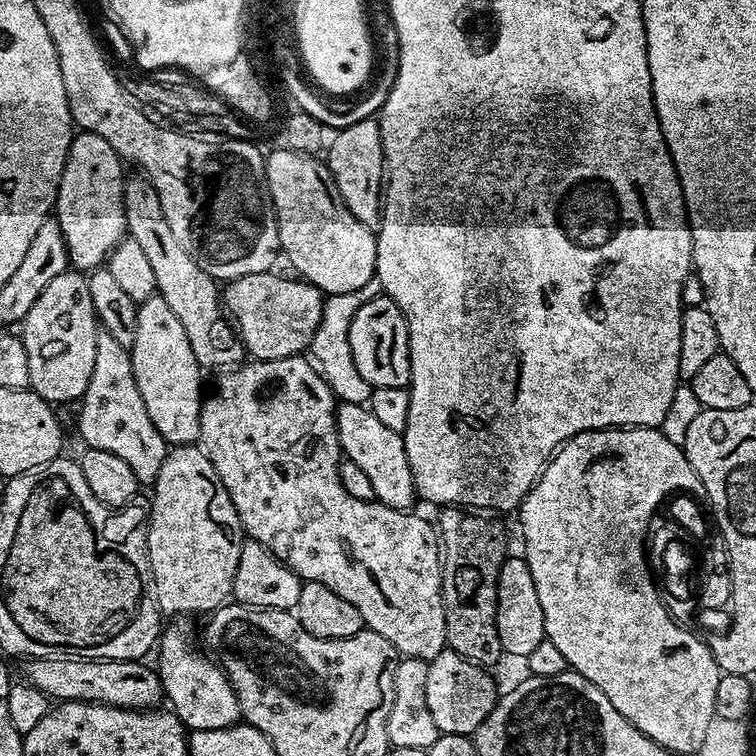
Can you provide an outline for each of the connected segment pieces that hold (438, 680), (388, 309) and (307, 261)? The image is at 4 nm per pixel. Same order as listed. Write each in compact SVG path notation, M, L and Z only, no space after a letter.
M451 650L442 651L428 661L426 706L430 708L434 726L438 726L443 735L471 737L496 705L496 684L484 672L487 671L481 665Z
M381 294L358 306L358 314L354 314L350 322L350 354L354 354L354 366L358 366L358 374L362 374L362 378L366 378L366 382L373 388L408 387L408 323L402 310L398 310L390 297Z
M280 146L277 152L268 152L264 172L268 175L268 189L278 222L278 238L283 259L292 263L291 271L314 285L325 297L350 294L362 290L366 282L376 274L376 232L367 228L342 202L332 172L323 159L307 152L296 152L287 146Z

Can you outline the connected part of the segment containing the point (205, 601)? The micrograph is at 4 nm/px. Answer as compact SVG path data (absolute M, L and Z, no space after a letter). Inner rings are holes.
M182 444L169 447L166 458L162 462L162 470L158 470L156 483L151 485L152 504L150 503L150 515L148 517L148 561L152 571L152 588L156 592L156 604L161 613L168 618L184 618L188 612L204 612L211 614L221 607L232 596L232 583L234 574L238 570L238 554L242 554L242 546L246 539L246 533L240 524L238 510L234 510L234 502L226 494L226 486L222 486L222 478L218 478L218 470L210 462L207 452L196 444Z

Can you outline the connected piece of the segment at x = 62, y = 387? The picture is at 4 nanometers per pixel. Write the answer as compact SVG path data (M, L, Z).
M69 270L58 274L58 278L50 281L50 286L42 290L38 302L30 306L30 314L24 319L26 334L23 338L26 354L30 358L30 388L37 392L43 400L53 406L64 404L67 400L79 401L90 382L90 374L94 374L94 346L98 321L96 311L90 302L90 286L88 277L83 271Z

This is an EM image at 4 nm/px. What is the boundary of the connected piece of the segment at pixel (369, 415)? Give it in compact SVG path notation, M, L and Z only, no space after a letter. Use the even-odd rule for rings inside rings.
M341 403L336 409L336 429L341 453L355 462L366 473L366 478L370 478L376 500L391 508L411 509L412 500L415 501L417 495L404 453L403 435L390 430L383 422L378 422L371 408L362 404Z

